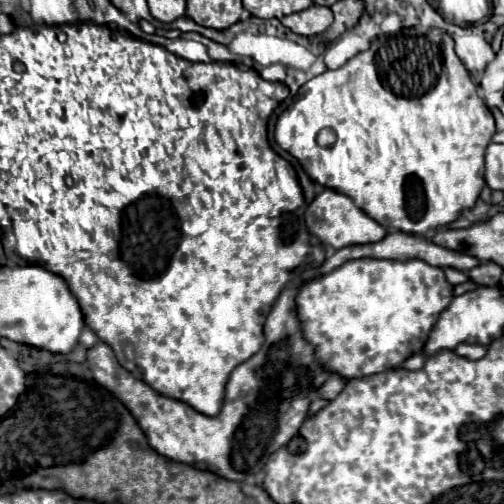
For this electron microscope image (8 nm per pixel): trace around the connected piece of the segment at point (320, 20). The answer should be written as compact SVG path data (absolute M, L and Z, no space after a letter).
M312 4L310 8L284 16L282 24L300 36L318 36L332 24L332 10Z

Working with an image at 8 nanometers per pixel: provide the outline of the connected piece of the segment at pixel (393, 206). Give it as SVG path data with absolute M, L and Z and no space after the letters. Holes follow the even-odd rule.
M402 28L392 36L378 36L376 40L372 40L370 48L366 52L356 54L354 58L350 58L342 68L338 70L326 70L324 74L312 78L310 82L306 82L296 98L294 104L278 118L276 124L276 132L274 138L280 144L282 150L286 150L288 154L292 154L304 168L304 172L318 184L332 188L340 194L350 196L356 206L366 212L372 220L376 220L378 224L382 224L384 228L394 228L406 234L426 234L428 230L436 230L440 226L448 226L454 220L460 218L460 214L464 210L474 208L480 190L484 188L484 152L488 146L488 140L492 140L494 136L494 118L490 114L490 110L486 108L486 104L482 102L482 98L476 92L476 84L470 80L468 70L464 68L464 64L460 62L460 58L454 52L454 40L448 34L434 34L430 30L424 28ZM322 128L334 128L338 140L332 148L320 148L316 144L316 134Z

